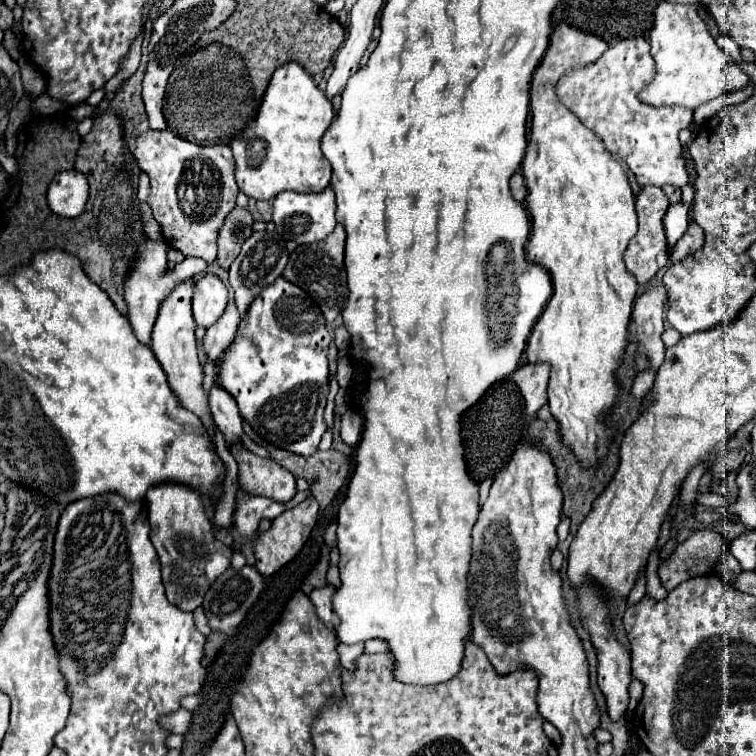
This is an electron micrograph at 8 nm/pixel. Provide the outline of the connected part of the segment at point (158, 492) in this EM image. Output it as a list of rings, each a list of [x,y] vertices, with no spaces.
[[[158,485],[158,489],[150,489],[146,501],[152,527],[150,537],[162,563],[166,597],[178,609],[194,611],[204,601],[210,585],[230,567],[232,547],[214,539],[204,501],[192,489],[184,489],[184,485]]]

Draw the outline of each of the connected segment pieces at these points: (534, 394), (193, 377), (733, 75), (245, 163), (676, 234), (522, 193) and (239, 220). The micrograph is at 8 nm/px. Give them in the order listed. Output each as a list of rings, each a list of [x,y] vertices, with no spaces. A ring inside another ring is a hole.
[[[524,365],[514,373],[514,381],[520,387],[520,393],[526,401],[526,411],[530,417],[536,417],[538,411],[548,403],[546,387],[548,387],[548,371],[550,365]]]
[[[188,277],[184,281],[180,281],[170,293],[168,297],[162,301],[160,309],[158,309],[158,317],[152,329],[152,341],[150,347],[156,355],[156,359],[160,361],[164,373],[168,375],[170,387],[174,389],[176,397],[180,399],[180,403],[190,409],[192,413],[196,413],[202,423],[208,427],[210,435],[212,433],[212,417],[210,417],[210,409],[208,409],[208,393],[204,393],[202,389],[202,367],[200,367],[200,359],[198,359],[198,349],[196,349],[196,339],[194,339],[194,319],[192,319],[192,307],[190,307],[190,299],[192,299],[192,291],[194,291],[194,277]]]
[[[664,1],[654,13],[654,29],[650,33],[650,53],[656,61],[656,79],[640,93],[640,99],[652,107],[678,105],[696,111],[700,105],[750,85],[750,77],[742,67],[718,47],[714,35],[698,15],[694,5],[678,5]]]
[[[286,63],[282,65],[272,81],[270,89],[266,89],[266,97],[262,101],[262,109],[252,125],[248,125],[234,141],[232,153],[236,159],[236,183],[240,191],[252,199],[274,199],[282,191],[296,191],[296,193],[320,193],[330,185],[330,163],[322,155],[322,135],[334,121],[332,103],[316,87],[312,77],[298,65]]]
[[[678,203],[678,205],[668,207],[666,217],[664,217],[664,229],[666,229],[666,239],[668,239],[670,249],[676,247],[676,243],[678,243],[678,241],[682,239],[682,235],[686,233],[688,213],[690,213],[690,207],[684,205],[684,203]]]
[[[516,171],[512,177],[510,177],[510,191],[512,191],[512,197],[520,203],[524,203],[524,197],[526,197],[526,185],[524,185],[524,179],[522,179],[522,173]]]
[[[232,209],[218,235],[218,263],[224,269],[230,269],[236,255],[240,253],[242,241],[252,233],[252,215],[248,209]]]

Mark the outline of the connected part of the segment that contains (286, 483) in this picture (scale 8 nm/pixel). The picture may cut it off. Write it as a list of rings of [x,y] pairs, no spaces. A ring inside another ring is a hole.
[[[240,439],[232,443],[230,451],[238,461],[238,481],[242,489],[254,495],[272,497],[276,501],[290,501],[294,497],[296,483],[288,469],[280,467],[272,459],[254,455],[242,445]]]

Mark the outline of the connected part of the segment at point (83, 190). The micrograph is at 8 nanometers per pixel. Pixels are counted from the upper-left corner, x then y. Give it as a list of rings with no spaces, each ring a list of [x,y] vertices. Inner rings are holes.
[[[80,171],[56,173],[48,187],[48,205],[60,217],[78,217],[88,201],[88,179]]]

